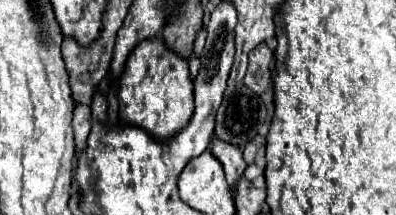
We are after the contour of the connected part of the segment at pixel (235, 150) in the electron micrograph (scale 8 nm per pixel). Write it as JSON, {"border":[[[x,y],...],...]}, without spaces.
{"border":[[[211,138],[211,154],[223,164],[225,168],[225,176],[227,176],[227,182],[229,186],[233,188],[235,184],[235,178],[239,178],[239,174],[243,174],[243,170],[247,168],[243,156],[241,156],[241,148],[235,146],[235,144],[229,144],[229,142],[221,142],[219,138]]]}

